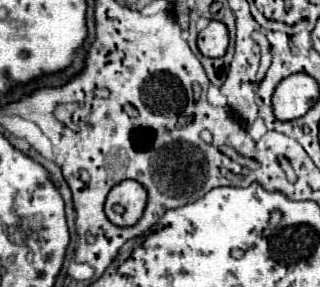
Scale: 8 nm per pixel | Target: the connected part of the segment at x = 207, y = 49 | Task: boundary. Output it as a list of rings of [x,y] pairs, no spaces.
[[[210,21],[206,29],[198,33],[198,47],[206,57],[224,57],[228,49],[228,29],[222,21]]]

